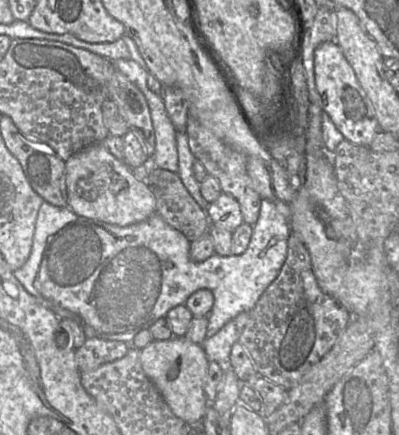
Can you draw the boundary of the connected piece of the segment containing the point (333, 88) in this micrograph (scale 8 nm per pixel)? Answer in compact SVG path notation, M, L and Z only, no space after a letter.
M327 41L320 44L314 52L314 76L316 89L323 101L323 111L334 122L345 139L357 145L369 145L380 130L372 103L359 84L355 71L347 61L341 47L336 41Z

